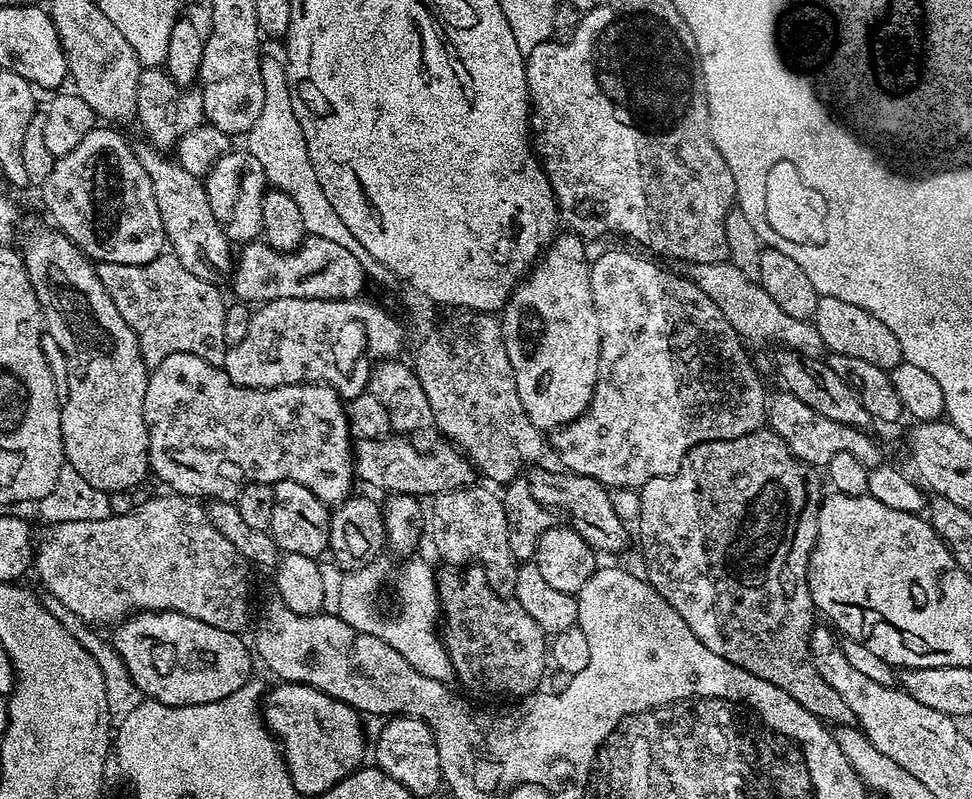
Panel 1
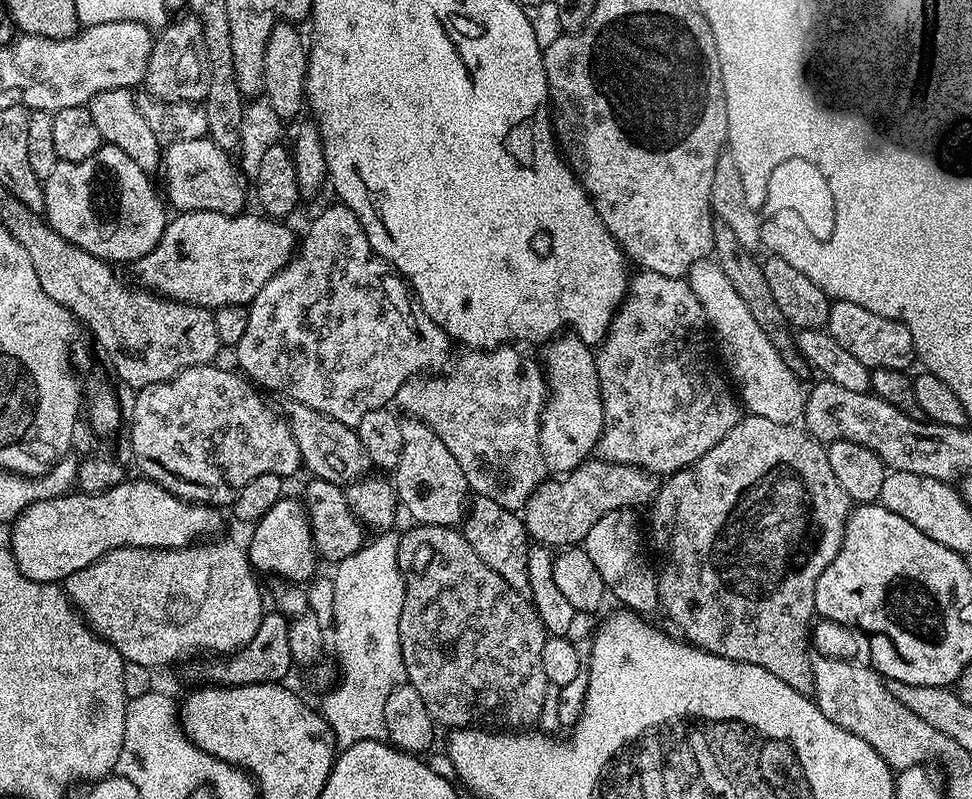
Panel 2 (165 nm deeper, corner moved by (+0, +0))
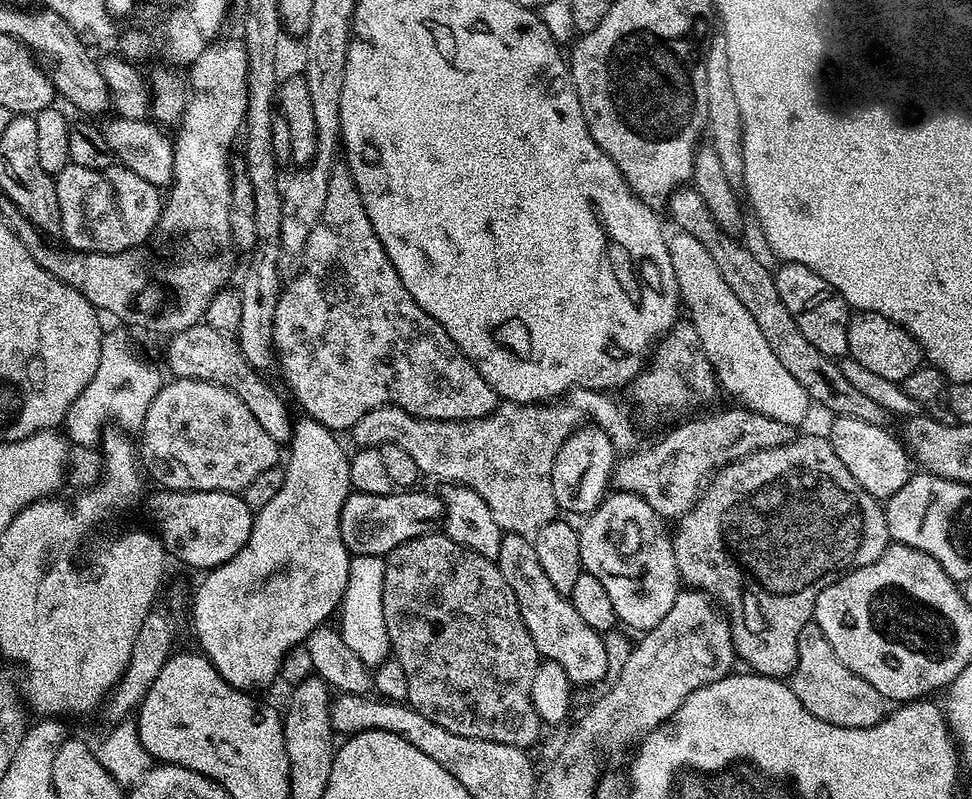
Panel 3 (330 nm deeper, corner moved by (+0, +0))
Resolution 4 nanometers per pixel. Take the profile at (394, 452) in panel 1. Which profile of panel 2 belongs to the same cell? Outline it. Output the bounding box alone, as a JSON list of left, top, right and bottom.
[282,399,373,486]

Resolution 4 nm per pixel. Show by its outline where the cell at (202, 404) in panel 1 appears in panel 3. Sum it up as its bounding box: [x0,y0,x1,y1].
[138,378,282,494]

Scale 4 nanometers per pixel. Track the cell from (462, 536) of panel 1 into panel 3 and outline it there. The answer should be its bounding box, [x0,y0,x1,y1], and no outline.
[495,532,608,686]

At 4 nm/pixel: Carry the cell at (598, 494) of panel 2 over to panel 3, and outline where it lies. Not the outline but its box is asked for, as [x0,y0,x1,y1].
[611,406,798,522]

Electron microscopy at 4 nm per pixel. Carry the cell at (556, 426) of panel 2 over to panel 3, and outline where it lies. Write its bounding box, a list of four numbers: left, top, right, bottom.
[552,426,618,518]

